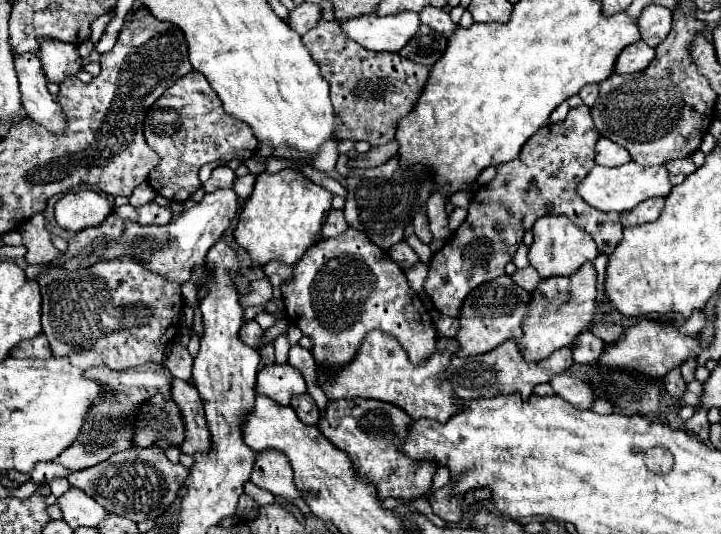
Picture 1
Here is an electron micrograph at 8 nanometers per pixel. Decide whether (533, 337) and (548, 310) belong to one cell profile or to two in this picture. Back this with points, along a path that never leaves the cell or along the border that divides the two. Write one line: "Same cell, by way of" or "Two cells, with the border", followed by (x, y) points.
Same cell, by way of (543, 324)

